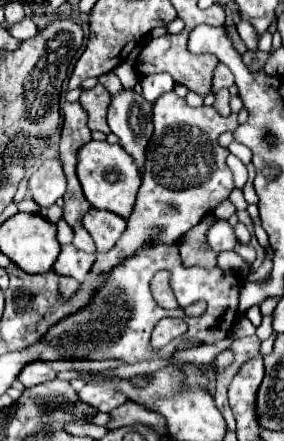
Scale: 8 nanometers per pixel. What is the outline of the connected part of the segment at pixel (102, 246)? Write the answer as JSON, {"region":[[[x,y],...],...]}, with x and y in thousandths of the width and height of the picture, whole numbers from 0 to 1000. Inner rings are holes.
{"region":[[[317,474],[296,497],[289,510],[303,515],[303,524],[324,533],[345,574],[373,574],[387,569],[408,546],[423,542],[423,533],[444,519],[444,497],[415,492],[408,483],[387,478],[345,478],[345,474]]]}

